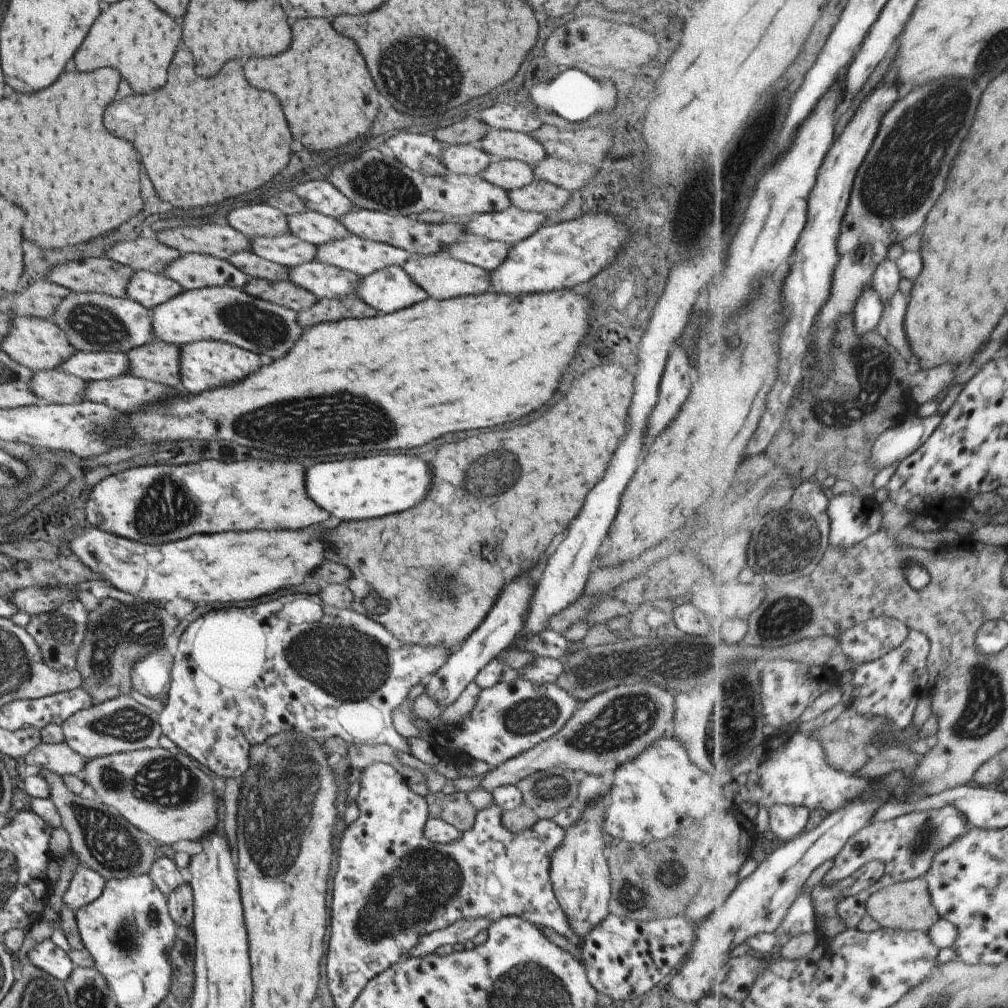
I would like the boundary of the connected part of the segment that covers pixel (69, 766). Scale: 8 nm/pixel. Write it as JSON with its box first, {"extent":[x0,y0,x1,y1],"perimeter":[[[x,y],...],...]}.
{"extent":[25,742,87,777],"perimeter":[[[41,742],[25,756],[25,763],[30,770],[40,768],[61,777],[65,774],[78,774],[85,768],[87,762],[86,758],[73,751],[65,742],[54,744]]]}

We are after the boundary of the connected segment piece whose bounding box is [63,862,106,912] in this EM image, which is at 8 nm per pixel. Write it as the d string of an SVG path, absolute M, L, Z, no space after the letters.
M79 862L77 872L74 874L68 890L64 894L63 903L74 912L96 900L104 890L105 878L92 869L83 867Z

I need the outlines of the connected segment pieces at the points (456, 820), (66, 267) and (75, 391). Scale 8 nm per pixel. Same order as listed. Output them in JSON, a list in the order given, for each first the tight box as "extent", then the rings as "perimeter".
[{"extent":[425,791,475,832],"perimeter":[[[440,791],[428,793],[425,799],[430,817],[442,819],[459,831],[466,832],[472,828],[475,814],[467,793],[456,791],[451,795],[446,795]]]},{"extent":[46,258,136,299],"perimeter":[[[86,258],[84,261],[67,261],[65,264],[58,264],[46,280],[55,282],[74,293],[102,293],[111,297],[121,299],[127,296],[127,283],[136,271],[126,265],[104,258]]]},{"extent":[31,368,87,405],"perimeter":[[[60,368],[36,371],[31,379],[31,389],[39,396],[37,405],[67,405],[85,400],[87,382]]]}]

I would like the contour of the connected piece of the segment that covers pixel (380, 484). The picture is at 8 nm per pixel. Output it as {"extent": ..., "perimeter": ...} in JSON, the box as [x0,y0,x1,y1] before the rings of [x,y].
{"extent":[306,454,433,521],"perimeter":[[[376,454],[370,458],[314,464],[306,472],[310,498],[340,520],[359,521],[414,509],[433,485],[431,464],[418,455]]]}

